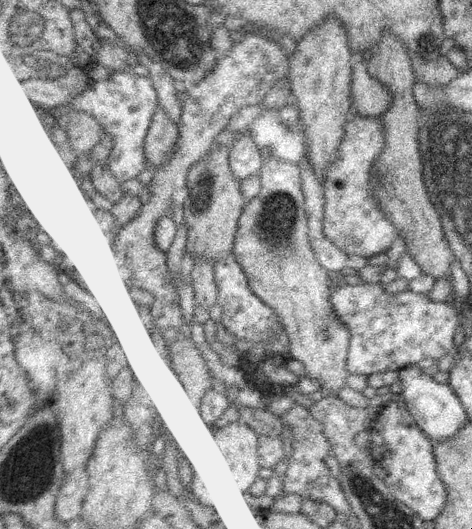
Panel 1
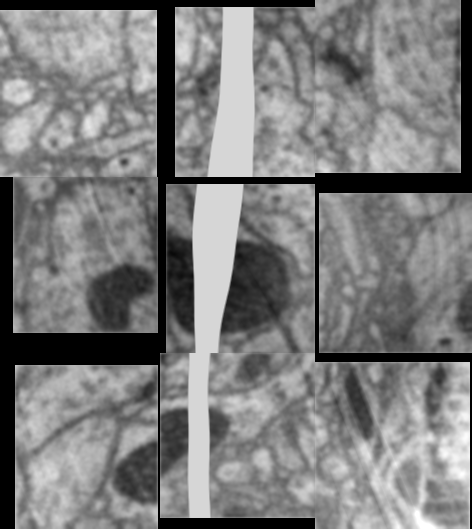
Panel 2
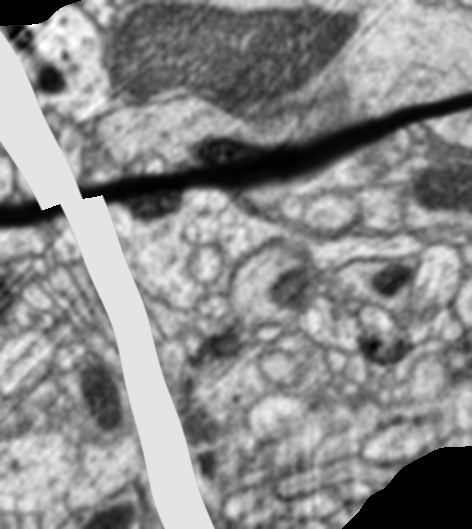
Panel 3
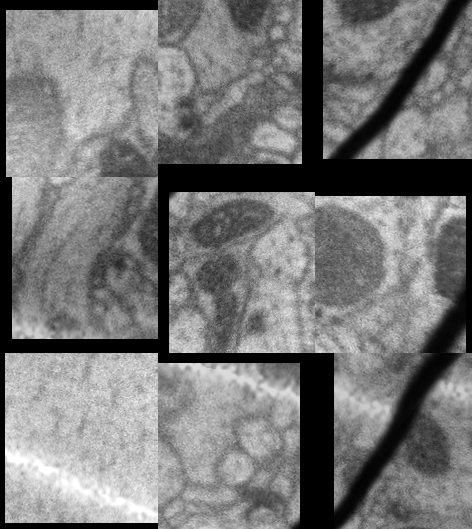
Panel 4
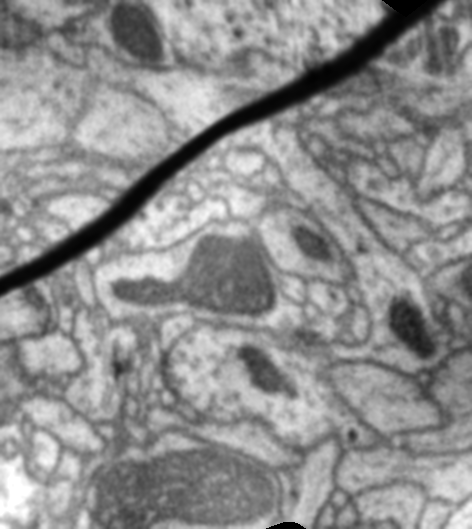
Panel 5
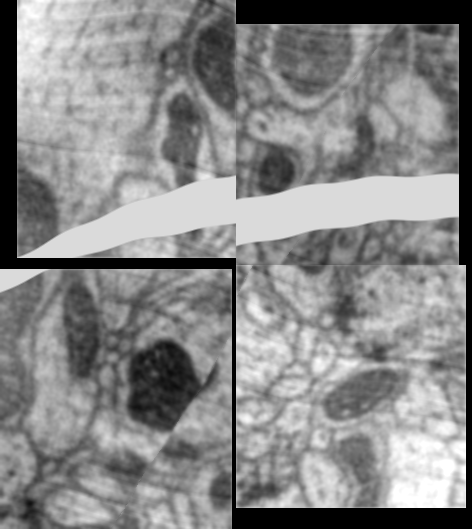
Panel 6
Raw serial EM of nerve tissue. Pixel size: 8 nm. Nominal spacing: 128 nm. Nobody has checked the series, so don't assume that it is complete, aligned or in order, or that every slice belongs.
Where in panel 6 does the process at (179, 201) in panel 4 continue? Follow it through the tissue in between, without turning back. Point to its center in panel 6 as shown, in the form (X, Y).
(326, 354)

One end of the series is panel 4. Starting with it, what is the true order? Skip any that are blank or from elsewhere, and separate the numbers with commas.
4, 6, 3, 1, 5, 2

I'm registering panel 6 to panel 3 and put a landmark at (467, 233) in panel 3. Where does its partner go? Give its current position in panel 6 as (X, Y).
(238, 80)

